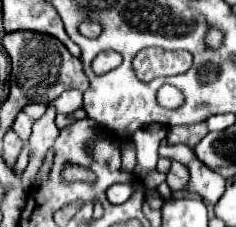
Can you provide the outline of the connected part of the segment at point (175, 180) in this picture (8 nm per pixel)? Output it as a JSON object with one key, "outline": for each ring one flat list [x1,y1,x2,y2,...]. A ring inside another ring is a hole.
{"outline":[[172,163,168,175,166,175,166,183,172,191,180,191,184,189,184,185,188,183,188,169,182,163]]}

